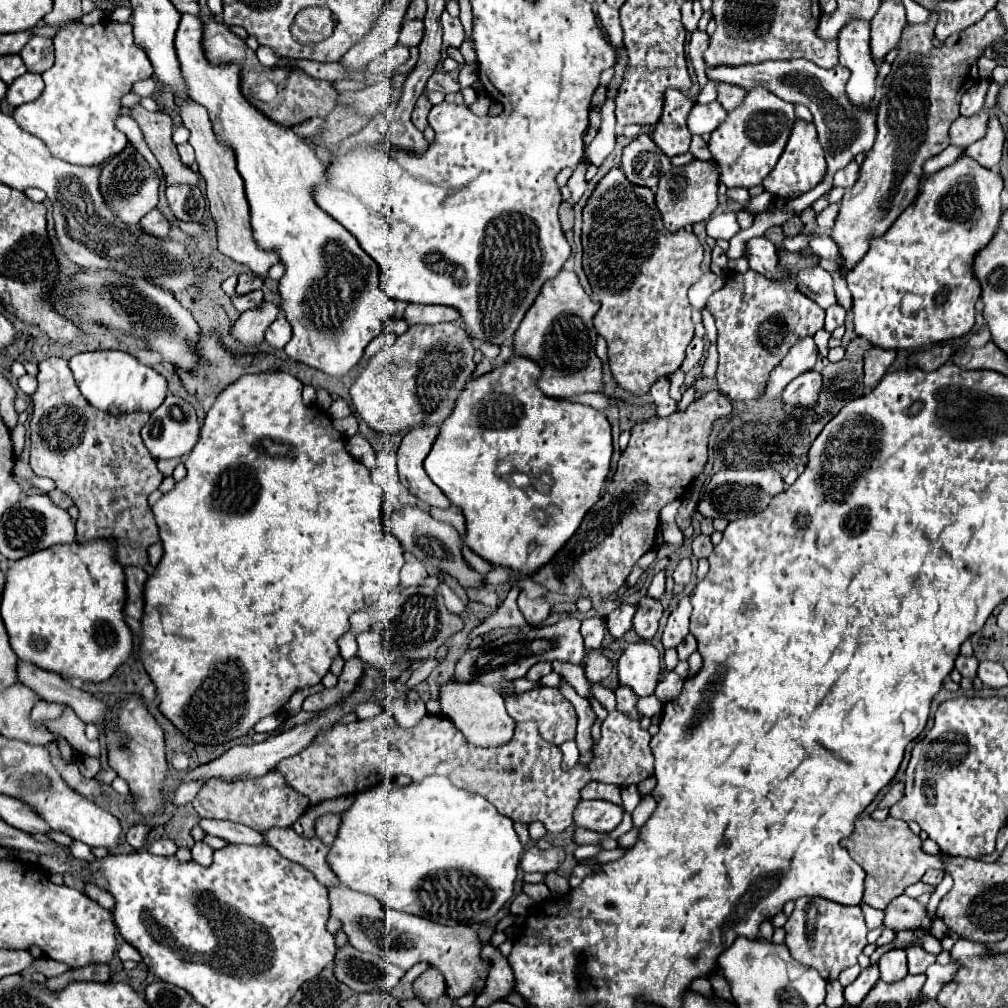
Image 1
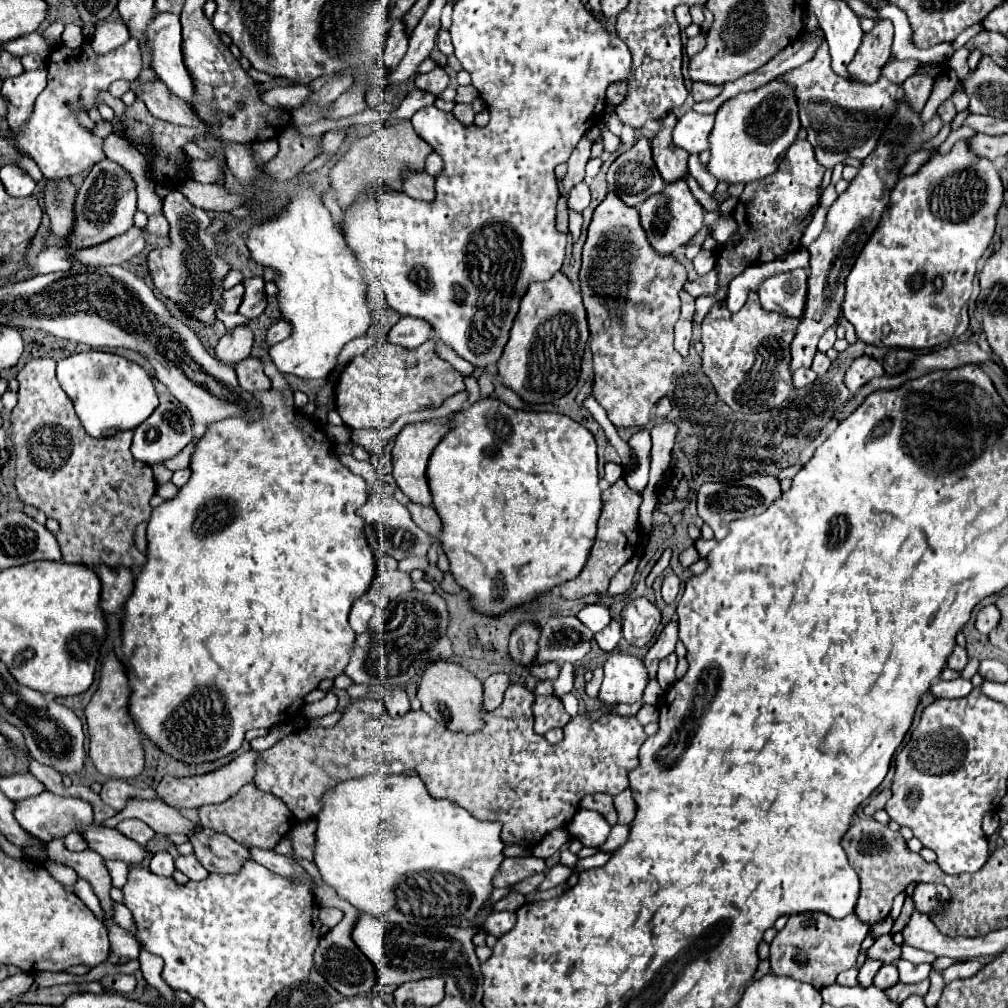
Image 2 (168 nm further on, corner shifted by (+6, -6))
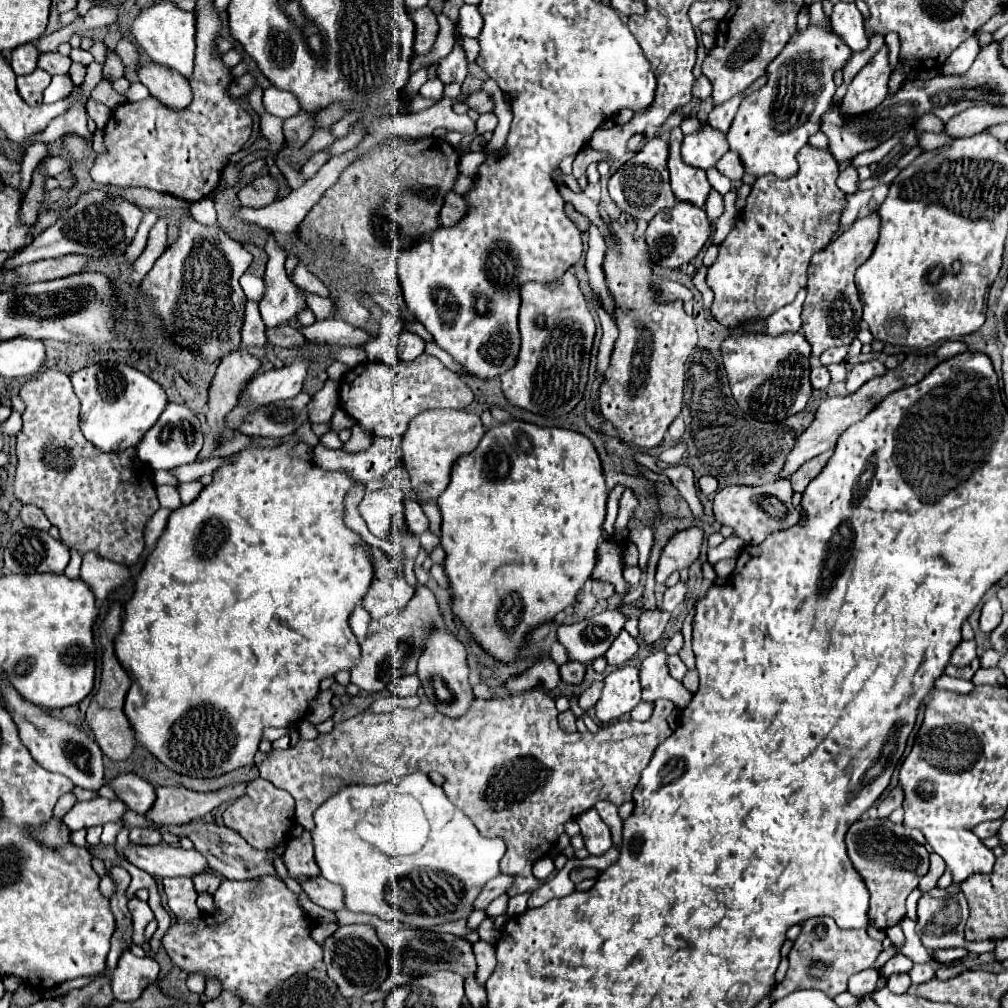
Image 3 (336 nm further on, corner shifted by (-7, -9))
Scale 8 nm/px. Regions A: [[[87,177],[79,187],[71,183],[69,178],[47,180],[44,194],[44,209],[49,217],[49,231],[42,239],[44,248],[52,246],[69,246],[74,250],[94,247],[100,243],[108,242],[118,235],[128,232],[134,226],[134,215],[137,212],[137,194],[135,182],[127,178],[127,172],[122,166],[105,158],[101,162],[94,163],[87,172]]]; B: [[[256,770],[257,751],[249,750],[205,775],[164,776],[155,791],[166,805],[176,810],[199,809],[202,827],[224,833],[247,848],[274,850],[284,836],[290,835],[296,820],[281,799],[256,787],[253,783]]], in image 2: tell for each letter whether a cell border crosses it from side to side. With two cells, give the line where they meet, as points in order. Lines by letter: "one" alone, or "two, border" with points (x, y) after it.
A: two, border (79, 187), (75, 192), (73, 221), (70, 232), (61, 237), (49, 230)
B: two, border (252, 782), (247, 782), (232, 796), (221, 802), (204, 804), (198, 808)

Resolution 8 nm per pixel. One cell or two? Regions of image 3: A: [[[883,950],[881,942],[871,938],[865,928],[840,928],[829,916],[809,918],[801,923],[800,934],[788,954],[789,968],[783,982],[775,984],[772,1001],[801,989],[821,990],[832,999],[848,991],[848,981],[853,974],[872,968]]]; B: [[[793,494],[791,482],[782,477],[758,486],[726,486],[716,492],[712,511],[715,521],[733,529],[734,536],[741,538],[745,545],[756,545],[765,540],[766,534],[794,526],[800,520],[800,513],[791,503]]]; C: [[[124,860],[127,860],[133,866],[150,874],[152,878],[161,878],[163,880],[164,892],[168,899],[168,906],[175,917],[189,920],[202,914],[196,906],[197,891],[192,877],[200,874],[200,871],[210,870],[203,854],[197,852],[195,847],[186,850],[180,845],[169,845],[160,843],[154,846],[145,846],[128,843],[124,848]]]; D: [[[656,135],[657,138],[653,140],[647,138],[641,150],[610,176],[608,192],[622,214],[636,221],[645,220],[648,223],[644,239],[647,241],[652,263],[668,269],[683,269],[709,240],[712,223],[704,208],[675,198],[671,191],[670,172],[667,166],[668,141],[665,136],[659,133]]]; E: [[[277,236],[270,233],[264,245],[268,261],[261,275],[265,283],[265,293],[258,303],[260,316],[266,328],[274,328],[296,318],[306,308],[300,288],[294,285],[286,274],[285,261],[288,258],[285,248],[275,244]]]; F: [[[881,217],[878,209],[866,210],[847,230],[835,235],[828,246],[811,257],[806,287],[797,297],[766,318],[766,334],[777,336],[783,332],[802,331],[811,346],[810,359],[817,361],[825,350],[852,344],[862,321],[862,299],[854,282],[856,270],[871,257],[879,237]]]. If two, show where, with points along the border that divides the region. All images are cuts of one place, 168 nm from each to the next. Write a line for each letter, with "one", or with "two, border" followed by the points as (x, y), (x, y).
A: one
B: one
C: two, border (191, 877), (181, 875), (161, 878)
D: two, border (677, 201), (670, 207), (661, 209), (647, 222)
E: one
F: two, border (806, 287), (799, 315), (801, 329)

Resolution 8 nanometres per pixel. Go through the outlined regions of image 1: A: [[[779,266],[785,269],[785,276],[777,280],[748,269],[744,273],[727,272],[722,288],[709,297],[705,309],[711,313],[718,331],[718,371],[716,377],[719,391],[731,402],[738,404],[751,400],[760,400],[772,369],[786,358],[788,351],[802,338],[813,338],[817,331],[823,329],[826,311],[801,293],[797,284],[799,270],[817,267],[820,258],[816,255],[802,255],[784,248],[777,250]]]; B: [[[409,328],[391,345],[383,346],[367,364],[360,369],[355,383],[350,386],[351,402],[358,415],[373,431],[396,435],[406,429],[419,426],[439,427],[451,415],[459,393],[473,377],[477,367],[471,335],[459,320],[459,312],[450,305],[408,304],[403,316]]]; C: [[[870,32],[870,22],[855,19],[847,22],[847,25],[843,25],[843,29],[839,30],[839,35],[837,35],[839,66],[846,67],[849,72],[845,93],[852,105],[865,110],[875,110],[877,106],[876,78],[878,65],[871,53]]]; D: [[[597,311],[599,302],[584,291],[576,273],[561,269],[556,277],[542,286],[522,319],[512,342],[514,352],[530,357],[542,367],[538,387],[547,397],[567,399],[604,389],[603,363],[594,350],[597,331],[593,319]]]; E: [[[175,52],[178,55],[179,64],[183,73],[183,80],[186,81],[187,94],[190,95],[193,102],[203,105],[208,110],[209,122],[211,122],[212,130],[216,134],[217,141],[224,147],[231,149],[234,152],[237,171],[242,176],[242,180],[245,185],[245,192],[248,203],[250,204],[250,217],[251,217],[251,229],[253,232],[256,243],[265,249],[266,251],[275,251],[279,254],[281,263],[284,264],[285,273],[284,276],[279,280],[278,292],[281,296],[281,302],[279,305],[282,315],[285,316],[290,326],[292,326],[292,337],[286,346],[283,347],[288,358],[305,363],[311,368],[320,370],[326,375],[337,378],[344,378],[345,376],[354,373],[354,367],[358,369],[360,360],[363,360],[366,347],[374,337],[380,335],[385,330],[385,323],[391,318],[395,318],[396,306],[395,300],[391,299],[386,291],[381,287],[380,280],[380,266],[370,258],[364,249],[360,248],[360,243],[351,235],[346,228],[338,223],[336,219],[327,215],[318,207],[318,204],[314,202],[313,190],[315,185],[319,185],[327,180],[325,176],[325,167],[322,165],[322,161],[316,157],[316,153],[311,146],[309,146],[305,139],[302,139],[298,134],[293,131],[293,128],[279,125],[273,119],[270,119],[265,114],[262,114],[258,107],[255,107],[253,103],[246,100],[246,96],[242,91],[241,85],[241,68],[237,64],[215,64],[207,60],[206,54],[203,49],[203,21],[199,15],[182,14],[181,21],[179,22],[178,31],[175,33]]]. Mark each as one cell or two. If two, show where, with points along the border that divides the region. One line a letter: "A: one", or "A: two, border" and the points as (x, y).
A: one
B: two, border (458, 320), (434, 324), (416, 323), (409, 326)
C: one
D: one
E: one

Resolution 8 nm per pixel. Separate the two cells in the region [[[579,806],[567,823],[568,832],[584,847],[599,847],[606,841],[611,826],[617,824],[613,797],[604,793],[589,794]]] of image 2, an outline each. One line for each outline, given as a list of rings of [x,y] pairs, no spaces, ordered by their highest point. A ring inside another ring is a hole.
[[[593,793],[583,797],[579,806],[583,809],[591,809],[600,813],[611,826],[617,824],[617,814],[613,797],[604,793]]]
[[[577,808],[577,813],[567,823],[568,832],[572,838],[581,841],[584,847],[599,847],[606,841],[611,831],[609,825],[597,811],[591,809]]]

